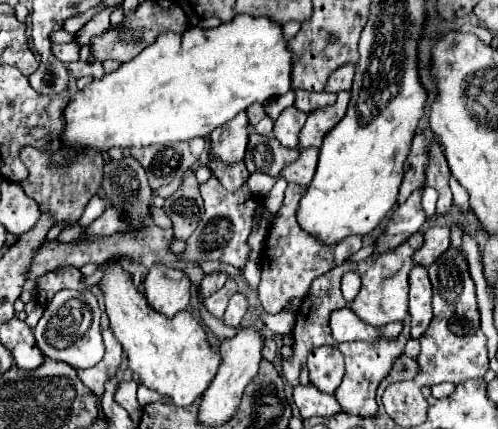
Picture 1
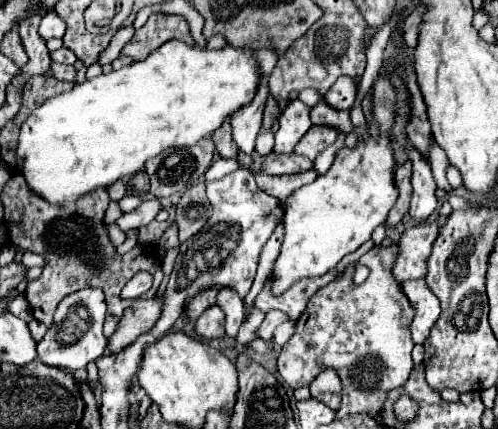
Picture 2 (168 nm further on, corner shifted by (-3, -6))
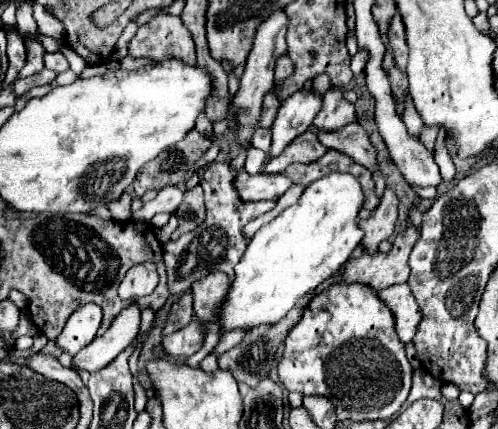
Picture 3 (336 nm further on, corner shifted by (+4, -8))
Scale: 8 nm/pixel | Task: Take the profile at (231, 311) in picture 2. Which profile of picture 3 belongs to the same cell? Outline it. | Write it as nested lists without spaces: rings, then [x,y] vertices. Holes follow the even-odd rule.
[[[210,272],[204,276],[204,280],[196,280],[192,284],[192,296],[194,296],[194,312],[200,320],[216,322],[216,304],[224,300],[226,292],[230,288],[228,276],[224,272]]]

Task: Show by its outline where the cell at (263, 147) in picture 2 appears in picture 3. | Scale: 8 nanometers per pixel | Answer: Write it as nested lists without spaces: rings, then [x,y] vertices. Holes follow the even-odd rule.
[[[250,148],[250,150],[248,150],[248,156],[246,156],[244,170],[246,170],[248,174],[258,174],[258,172],[262,170],[264,162],[266,162],[266,154],[264,154],[262,150],[258,150],[258,148]]]

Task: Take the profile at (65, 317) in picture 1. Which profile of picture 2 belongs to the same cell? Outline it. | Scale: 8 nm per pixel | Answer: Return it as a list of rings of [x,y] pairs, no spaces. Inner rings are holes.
[[[83,288],[75,294],[69,294],[59,302],[53,326],[47,330],[43,340],[37,344],[39,358],[57,368],[79,370],[87,368],[89,362],[95,362],[103,356],[107,348],[107,338],[103,336],[103,322],[105,322],[105,296],[99,288]]]

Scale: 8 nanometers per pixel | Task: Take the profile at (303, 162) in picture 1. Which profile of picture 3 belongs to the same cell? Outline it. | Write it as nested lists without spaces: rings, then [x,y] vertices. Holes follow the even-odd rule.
[[[244,170],[236,174],[236,192],[240,200],[244,202],[256,202],[256,200],[278,200],[290,186],[292,180],[288,180],[284,174],[256,174],[248,176]]]

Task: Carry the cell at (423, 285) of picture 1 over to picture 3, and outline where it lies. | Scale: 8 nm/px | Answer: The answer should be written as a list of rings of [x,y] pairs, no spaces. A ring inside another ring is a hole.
[[[396,284],[392,288],[380,290],[378,298],[392,310],[396,318],[396,332],[398,338],[406,344],[414,338],[416,326],[422,320],[422,312],[408,288],[408,284]]]

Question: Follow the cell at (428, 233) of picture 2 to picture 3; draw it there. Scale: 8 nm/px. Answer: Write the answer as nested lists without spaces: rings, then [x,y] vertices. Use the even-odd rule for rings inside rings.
[[[408,226],[404,232],[400,232],[400,234],[396,236],[394,246],[392,246],[392,250],[390,250],[388,254],[384,254],[384,252],[362,254],[360,258],[352,258],[352,260],[348,260],[348,262],[344,264],[344,268],[340,270],[340,274],[338,274],[338,276],[332,276],[332,278],[328,278],[328,280],[324,280],[324,282],[314,290],[314,294],[320,294],[322,290],[330,288],[330,286],[336,284],[336,282],[346,282],[346,284],[358,282],[358,284],[364,284],[364,286],[374,288],[374,292],[380,292],[380,290],[384,290],[384,288],[388,288],[388,286],[394,286],[394,284],[404,284],[404,282],[408,280],[408,276],[410,276],[408,256],[410,256],[410,252],[412,252],[412,248],[414,248],[418,236],[420,236],[418,228]]]

